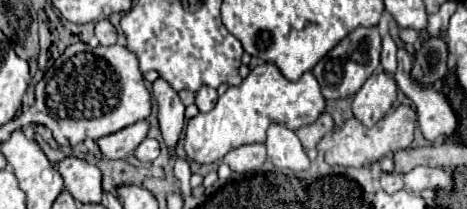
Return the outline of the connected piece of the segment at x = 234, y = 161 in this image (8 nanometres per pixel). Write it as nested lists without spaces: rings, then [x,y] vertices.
[[[262,143],[242,145],[224,157],[224,163],[230,165],[230,169],[236,173],[254,173],[264,165],[264,161],[266,161],[266,147]]]

